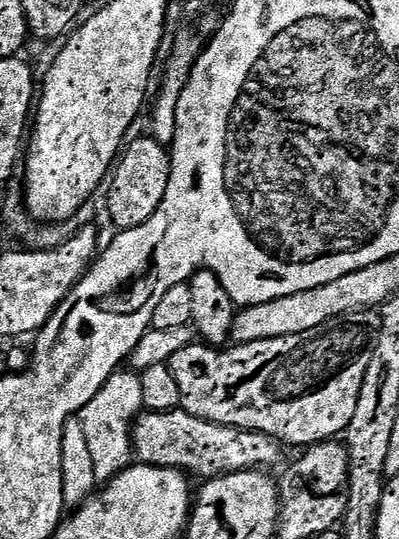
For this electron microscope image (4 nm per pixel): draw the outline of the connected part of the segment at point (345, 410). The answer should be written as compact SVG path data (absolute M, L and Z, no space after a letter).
M356 318L328 320L309 332L236 344L223 350L199 342L189 344L178 350L178 354L170 357L167 363L180 391L179 407L192 416L215 424L261 432L284 446L309 446L339 437L350 426L370 357L368 328L362 321L352 319Z

